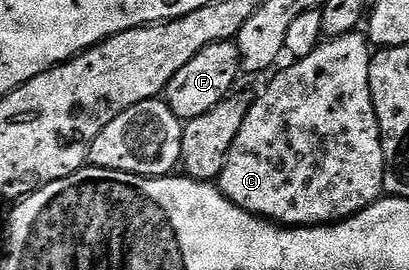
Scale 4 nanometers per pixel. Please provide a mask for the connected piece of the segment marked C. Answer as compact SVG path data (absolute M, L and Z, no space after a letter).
M360 30L347 33L343 37L326 38L317 44L315 50L307 57L290 62L286 71L278 70L269 88L258 99L254 98L249 104L249 112L243 121L243 129L239 129L239 137L231 145L227 153L227 165L223 165L223 173L219 180L221 192L235 205L239 205L252 215L260 215L270 223L279 223L282 227L319 227L330 223L340 223L342 219L350 219L363 209L367 209L378 199L382 198L385 189L385 158L381 144L381 130L375 113L375 105L371 97L371 44Z

